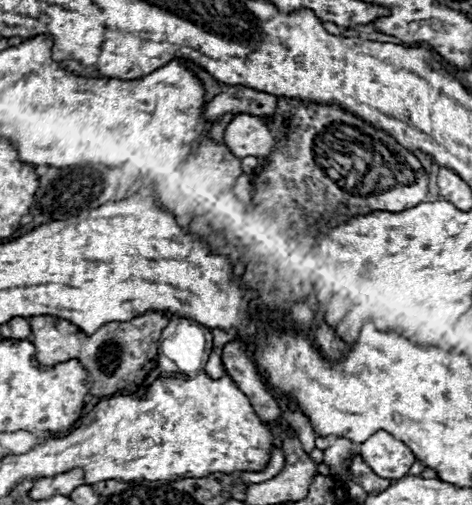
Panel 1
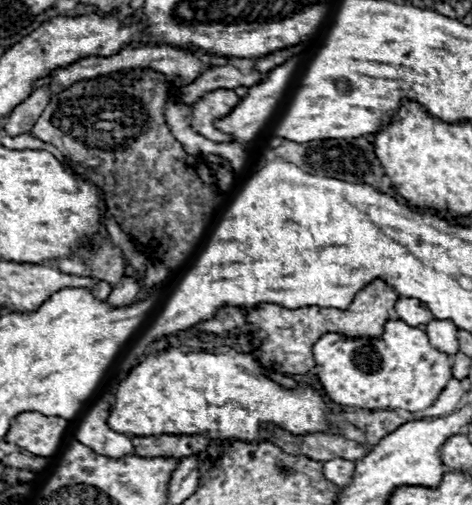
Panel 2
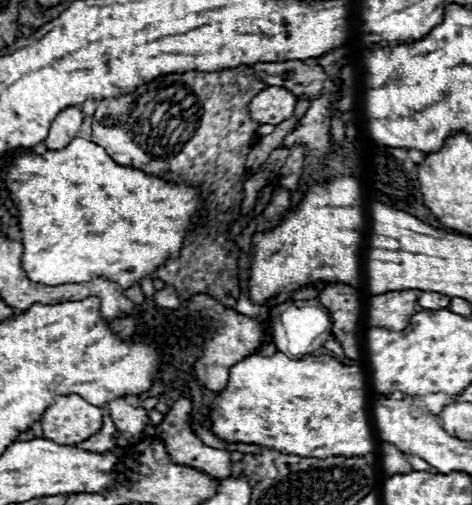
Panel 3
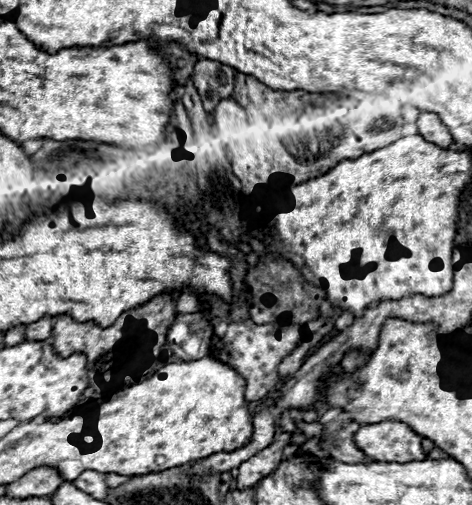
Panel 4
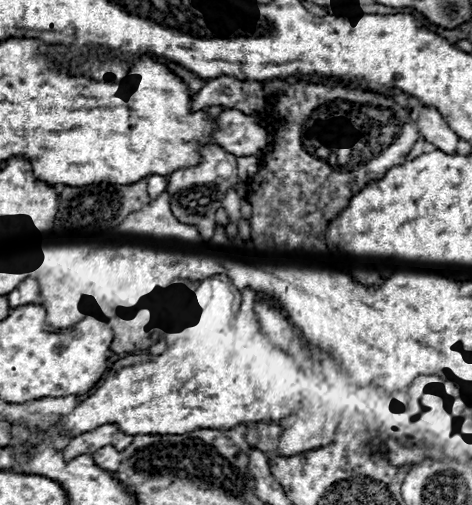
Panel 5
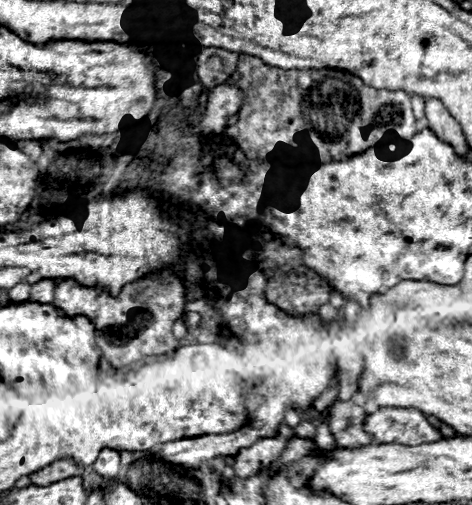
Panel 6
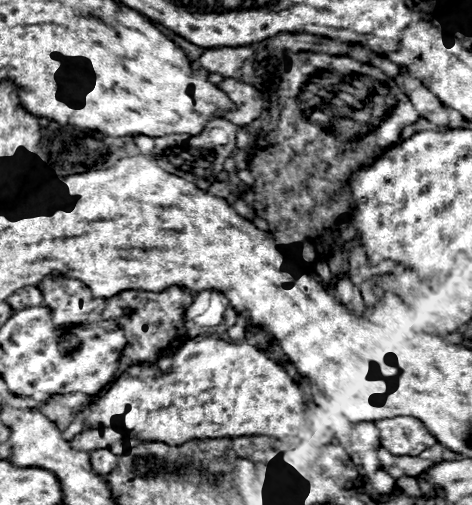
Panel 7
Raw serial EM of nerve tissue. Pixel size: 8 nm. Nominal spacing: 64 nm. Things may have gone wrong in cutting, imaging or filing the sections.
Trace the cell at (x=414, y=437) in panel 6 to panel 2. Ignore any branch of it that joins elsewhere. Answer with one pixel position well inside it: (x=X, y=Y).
(x=42, y=435)

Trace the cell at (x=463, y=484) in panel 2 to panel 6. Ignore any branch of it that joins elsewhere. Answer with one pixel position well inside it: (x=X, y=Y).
(x=63, y=504)

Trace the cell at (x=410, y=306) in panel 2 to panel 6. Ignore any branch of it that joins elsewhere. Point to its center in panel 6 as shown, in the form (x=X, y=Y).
(x=42, y=292)

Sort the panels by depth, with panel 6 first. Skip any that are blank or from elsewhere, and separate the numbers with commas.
6, 4, 3, 1, 5, 7, 2

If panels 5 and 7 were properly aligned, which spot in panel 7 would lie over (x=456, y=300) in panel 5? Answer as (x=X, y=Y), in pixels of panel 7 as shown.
(x=422, y=354)

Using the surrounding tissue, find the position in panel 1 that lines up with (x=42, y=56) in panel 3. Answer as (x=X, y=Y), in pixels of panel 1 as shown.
(x=466, y=117)

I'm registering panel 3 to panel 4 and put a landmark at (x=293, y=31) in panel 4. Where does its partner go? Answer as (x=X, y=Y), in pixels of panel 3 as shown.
(x=200, y=15)

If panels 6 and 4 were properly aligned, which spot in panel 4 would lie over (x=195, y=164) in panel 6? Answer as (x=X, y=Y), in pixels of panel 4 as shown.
(x=197, y=189)

